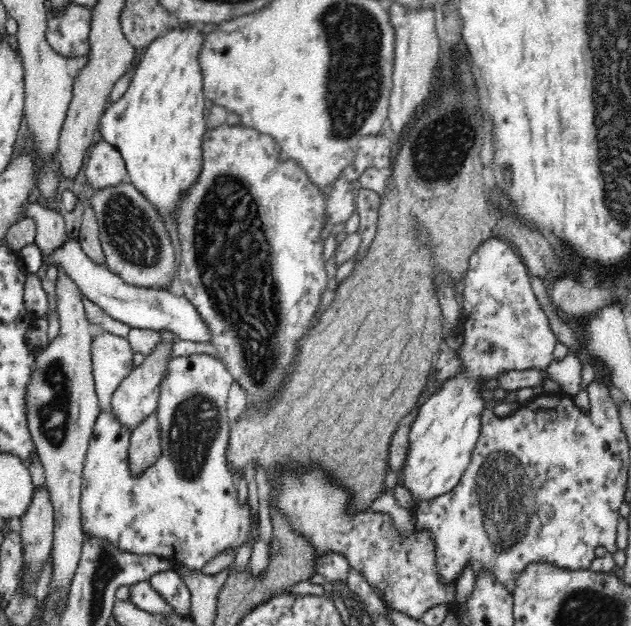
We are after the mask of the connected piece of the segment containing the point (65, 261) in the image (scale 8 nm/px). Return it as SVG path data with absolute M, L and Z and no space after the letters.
M67 238L62 248L57 248L48 257L43 258L43 252L33 243L22 247L20 259L27 273L37 273L43 263L50 272L60 265L68 276L79 286L82 294L111 315L113 319L127 323L131 328L155 329L155 331L173 331L179 339L197 341L197 343L211 343L212 331L208 323L203 321L195 306L184 295L177 296L169 290L145 288L129 285L118 275L115 275L105 265L95 263L83 250L80 242L74 238Z

